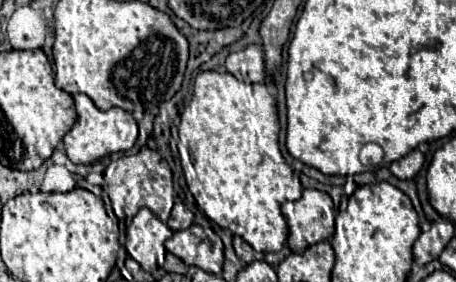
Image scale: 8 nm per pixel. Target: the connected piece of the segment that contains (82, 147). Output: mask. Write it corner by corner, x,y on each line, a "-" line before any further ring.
76,93
74,95
74,105
76,105
78,119
76,119
74,127
62,139
64,151
66,151
66,155
68,155
68,159
72,163
86,165
86,163
102,159
108,153
126,151
126,149
130,149
136,143
138,125
136,125
136,121
132,119
132,115
128,111
122,111
118,107
108,109
108,111
100,111
92,103
92,99
88,95
84,95
84,93

